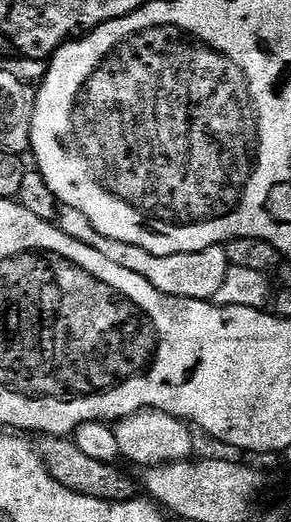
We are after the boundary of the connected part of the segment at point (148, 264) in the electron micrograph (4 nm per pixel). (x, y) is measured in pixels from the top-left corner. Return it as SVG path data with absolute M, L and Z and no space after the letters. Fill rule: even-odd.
M67 205L59 208L56 224L72 239L83 241L88 247L100 251L104 259L112 259L112 263L120 263L120 267L136 271L136 275L148 279L148 283L152 283L152 287L156 287L156 291L164 295L209 301L214 298L216 291L220 291L228 268L226 250L221 245L213 245L199 253L177 253L163 257L152 255L140 247L132 247L132 243L120 243L116 239L100 235L100 231L96 231L96 227L92 227L92 223L88 223L88 219L84 219L80 211Z

